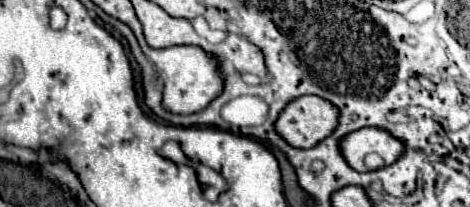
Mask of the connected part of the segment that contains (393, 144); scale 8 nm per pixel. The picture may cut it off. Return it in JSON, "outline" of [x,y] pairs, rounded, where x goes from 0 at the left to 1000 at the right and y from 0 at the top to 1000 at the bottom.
{"outline":[[[770,618],[757,628],[723,676],[728,744],[736,783],[757,821],[757,831],[783,831],[774,763],[787,734],[800,734],[817,763],[821,792],[838,792],[847,763],[855,763],[855,725],[864,696],[847,667],[838,667],[826,628],[813,618]]]}

